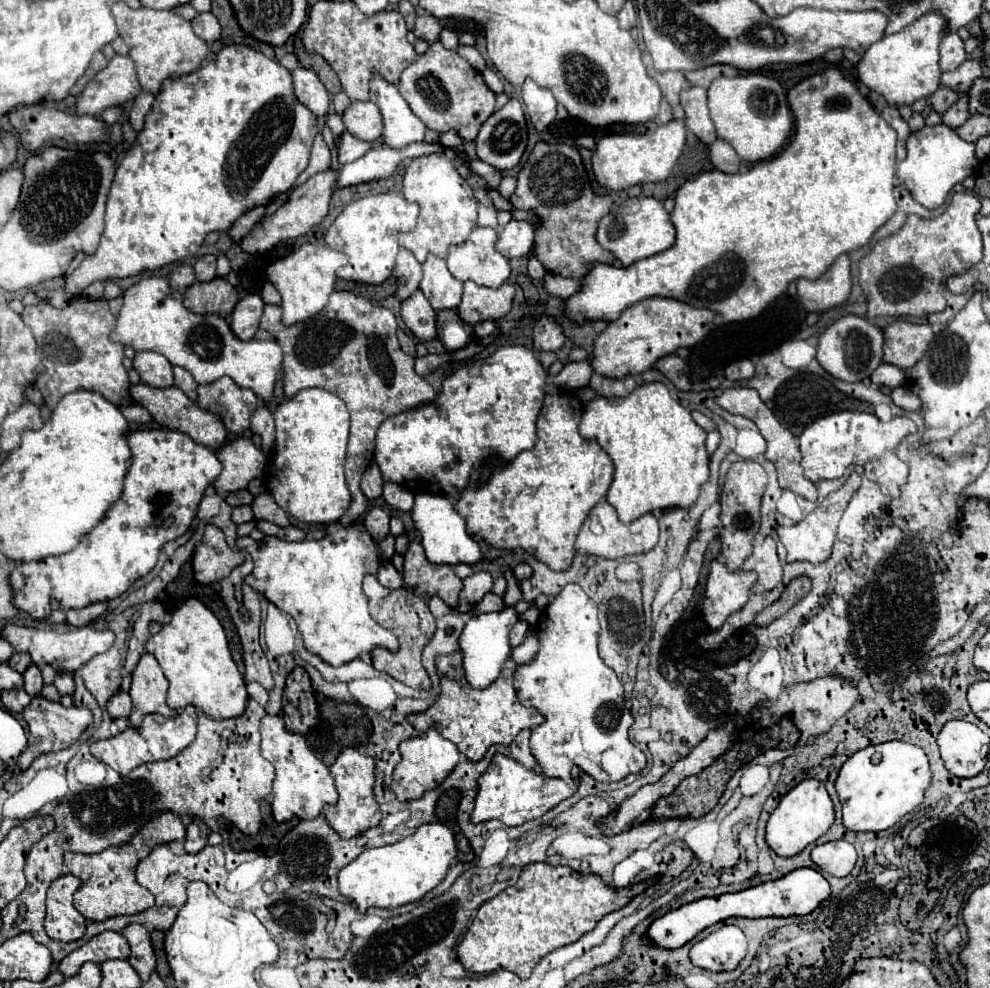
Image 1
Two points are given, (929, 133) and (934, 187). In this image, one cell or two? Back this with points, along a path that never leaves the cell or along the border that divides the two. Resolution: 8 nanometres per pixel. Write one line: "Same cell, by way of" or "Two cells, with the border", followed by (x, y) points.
Same cell, by way of (933, 160)

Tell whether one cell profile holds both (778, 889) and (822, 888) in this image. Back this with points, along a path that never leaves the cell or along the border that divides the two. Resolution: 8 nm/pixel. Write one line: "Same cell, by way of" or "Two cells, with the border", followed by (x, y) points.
Same cell, by way of (800, 888)

